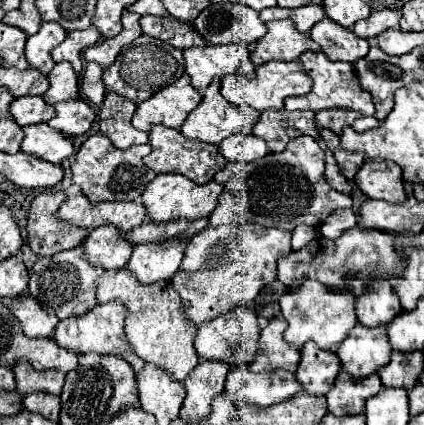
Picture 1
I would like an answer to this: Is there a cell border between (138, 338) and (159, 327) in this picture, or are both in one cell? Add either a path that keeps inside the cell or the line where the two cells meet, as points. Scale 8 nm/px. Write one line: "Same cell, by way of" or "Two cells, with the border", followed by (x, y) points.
Same cell, by way of (150, 338)

